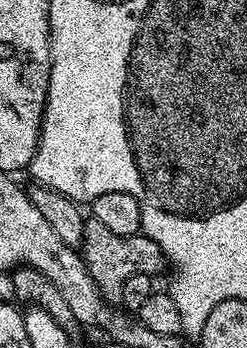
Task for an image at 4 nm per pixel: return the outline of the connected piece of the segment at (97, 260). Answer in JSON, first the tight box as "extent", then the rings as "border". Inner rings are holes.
{"extent":[81,219,165,303],"border":[[[94,219],[85,220],[81,256],[87,265],[89,275],[93,277],[93,283],[97,283],[99,293],[108,303],[122,302],[125,283],[133,275],[138,273],[155,275],[158,274],[158,269],[165,265],[161,247],[157,247],[157,243],[153,243],[153,239],[144,237],[142,232],[134,233],[131,237],[117,235]]]}

